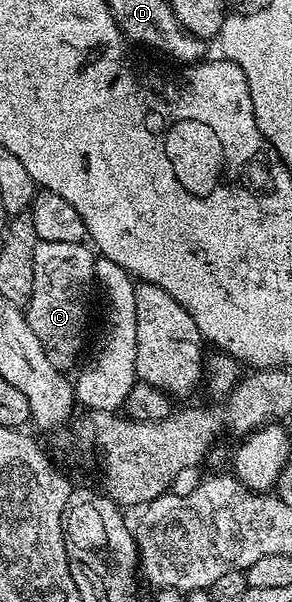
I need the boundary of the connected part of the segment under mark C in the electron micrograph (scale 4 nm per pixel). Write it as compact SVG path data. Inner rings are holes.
M38 240L35 244L35 284L24 313L32 331L39 336L47 359L62 372L72 371L82 357L85 329L89 326L89 289L95 286L94 261L94 251L80 242L55 244Z

